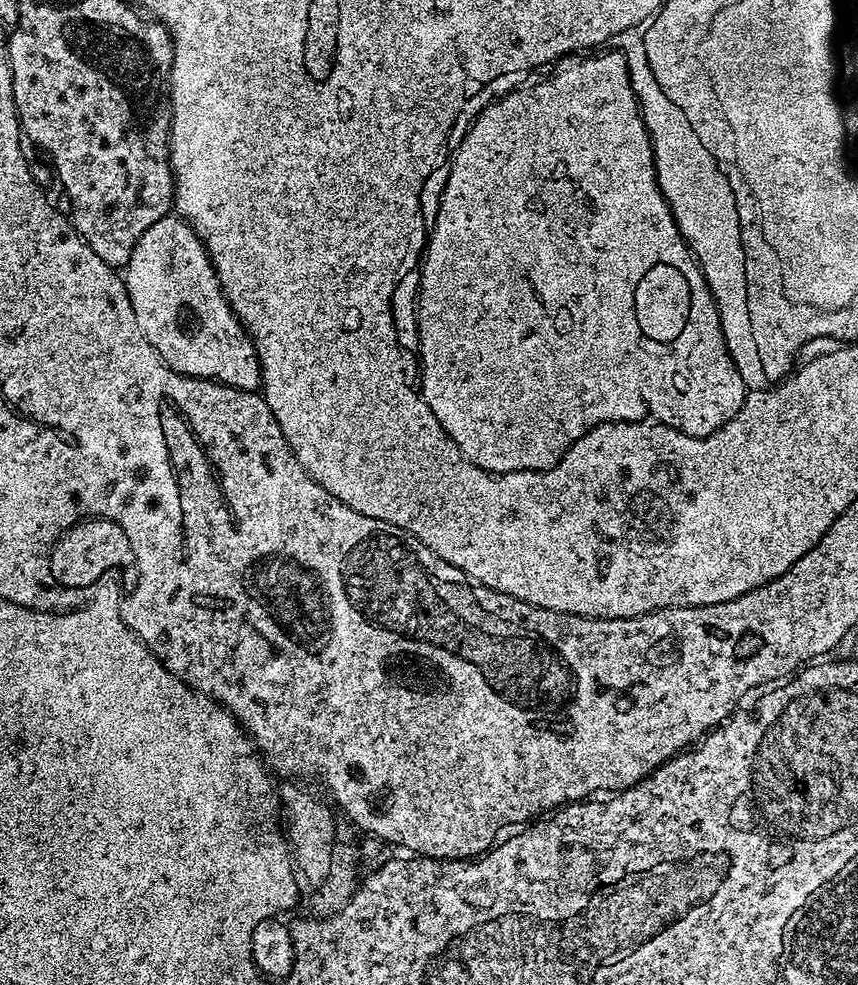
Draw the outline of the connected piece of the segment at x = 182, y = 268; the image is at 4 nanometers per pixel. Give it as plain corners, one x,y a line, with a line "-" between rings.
169,214
158,218
154,226
147,228
142,238
138,238
128,263
122,269
122,279
134,310
134,318
138,322
138,330
142,330
146,342
150,342
152,349
169,368
184,376
215,380
217,384
247,392
260,388
260,363
255,341
240,325
240,319
232,313
232,307
220,289
212,259
186,220

